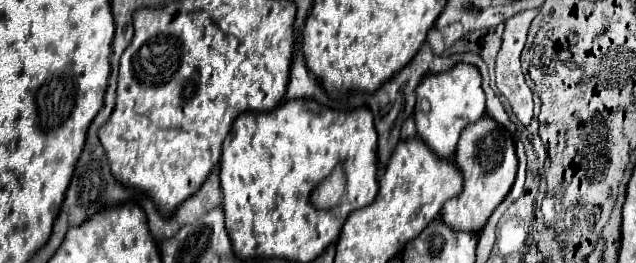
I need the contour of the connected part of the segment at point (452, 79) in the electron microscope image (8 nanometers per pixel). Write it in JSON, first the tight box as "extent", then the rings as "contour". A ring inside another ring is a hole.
{"extent":[414,64,486,160],"contour":[[[460,64],[448,72],[430,74],[420,82],[420,86],[416,88],[416,94],[418,94],[418,100],[414,108],[414,120],[416,120],[418,136],[440,158],[444,160],[452,158],[462,130],[470,122],[476,122],[486,114],[482,78],[480,78],[478,68],[470,64]]]}

